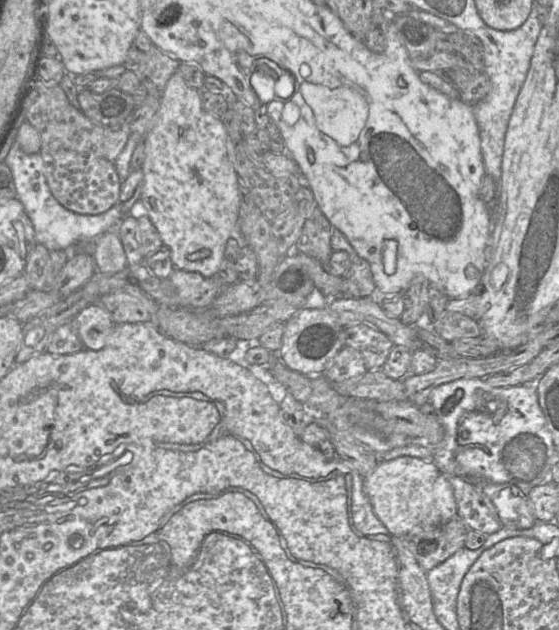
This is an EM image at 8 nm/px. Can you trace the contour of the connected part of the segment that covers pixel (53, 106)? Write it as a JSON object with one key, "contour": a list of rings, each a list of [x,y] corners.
{"contour":[[[36,80],[23,107],[24,119],[39,133],[45,177],[54,198],[66,209],[98,215],[118,203],[122,182],[114,162],[103,156],[104,127],[73,107],[60,84]]]}

